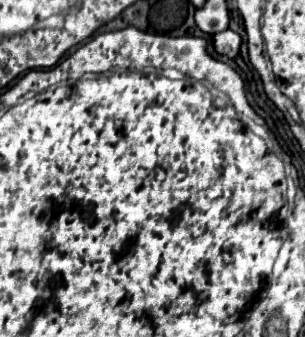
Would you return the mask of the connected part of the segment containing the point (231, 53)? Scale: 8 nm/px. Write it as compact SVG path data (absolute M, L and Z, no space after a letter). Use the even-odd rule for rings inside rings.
M224 30L224 32L218 32L212 36L214 40L214 50L222 56L228 56L228 58L234 58L238 56L238 48L240 48L240 36L232 30Z

